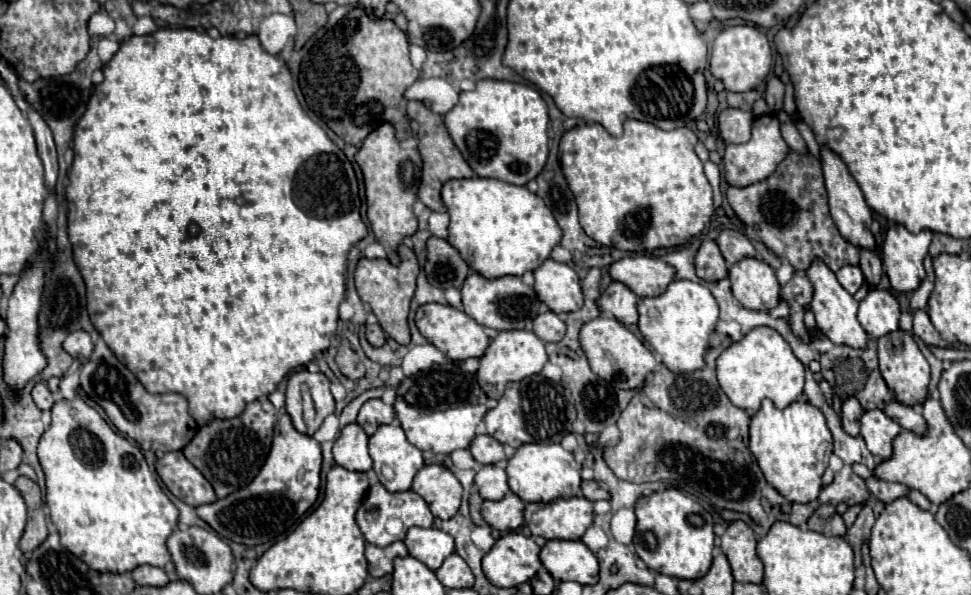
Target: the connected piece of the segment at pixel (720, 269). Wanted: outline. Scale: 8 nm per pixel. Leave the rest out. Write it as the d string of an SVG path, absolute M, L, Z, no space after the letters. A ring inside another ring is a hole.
M714 240L702 242L696 254L696 274L706 282L718 282L728 276L728 264Z

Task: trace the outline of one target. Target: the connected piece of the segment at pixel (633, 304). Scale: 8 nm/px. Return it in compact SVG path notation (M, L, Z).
M612 282L600 296L600 310L612 312L622 324L638 322L638 296L622 282Z

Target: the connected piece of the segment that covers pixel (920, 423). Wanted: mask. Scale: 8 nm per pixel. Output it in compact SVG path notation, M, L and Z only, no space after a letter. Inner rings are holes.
M890 400L886 406L884 406L884 414L888 418L892 418L894 422L898 422L902 428L906 430L912 430L912 432L924 432L924 418L922 414L914 412L912 406L906 406L898 400Z

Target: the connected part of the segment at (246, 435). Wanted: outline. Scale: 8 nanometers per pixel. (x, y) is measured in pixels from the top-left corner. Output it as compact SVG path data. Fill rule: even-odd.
M268 398L254 400L246 410L230 420L212 420L196 432L192 442L182 450L184 456L202 472L202 476L212 484L218 498L224 498L238 488L248 486L266 462L270 452L272 434L276 424L276 408Z

